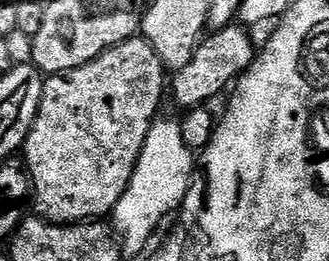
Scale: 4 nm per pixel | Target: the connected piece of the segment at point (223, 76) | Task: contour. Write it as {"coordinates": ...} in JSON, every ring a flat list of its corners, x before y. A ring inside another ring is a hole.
{"coordinates":[[231,24,225,26,223,30,213,31,209,36,203,37,202,41,199,42,198,47,196,48,196,52,192,56,192,60,188,60,187,66,182,70,177,71,172,78,174,98,180,105,182,105,182,108,193,108,195,106,206,106,207,104,210,104,210,101,212,101,226,85,227,89,231,83,245,72,246,67,249,66,252,61,252,50,250,54,250,38,245,32,247,33,241,25]]}

